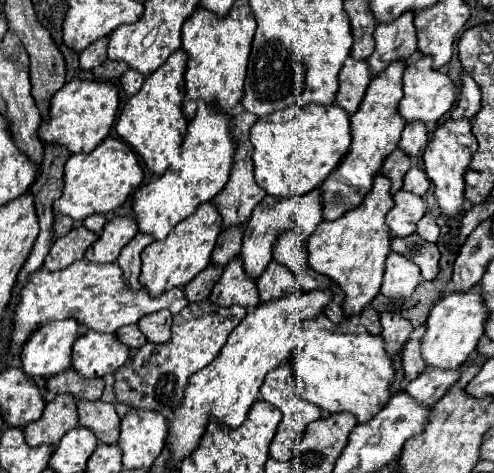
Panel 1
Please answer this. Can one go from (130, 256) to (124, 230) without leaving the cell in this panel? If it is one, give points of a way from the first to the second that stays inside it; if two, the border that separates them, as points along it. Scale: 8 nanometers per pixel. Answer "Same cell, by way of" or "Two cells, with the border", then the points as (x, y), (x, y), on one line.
Two cells, with the border (117, 262), (122, 248), (139, 231)

